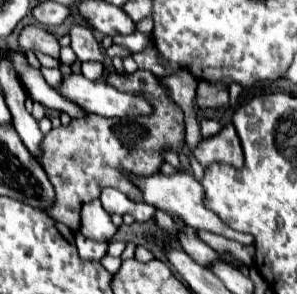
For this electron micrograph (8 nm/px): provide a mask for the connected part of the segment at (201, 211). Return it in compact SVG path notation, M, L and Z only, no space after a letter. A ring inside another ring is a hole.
M157 173L157 175L151 175L151 177L145 177L145 179L137 179L137 177L131 177L133 183L143 191L143 199L145 203L153 205L155 209L161 209L169 215L179 215L189 227L193 229L205 229L205 231L211 231L211 233L217 233L217 235L223 235L227 239L233 239L233 241L239 241L243 245L253 245L253 235L247 235L247 233L239 233L235 229L229 229L229 225L225 225L225 221L221 221L211 209L205 209L205 201L203 201L203 193L205 189L195 181L193 175L187 175L187 173L175 173L175 175L163 175L163 173Z

